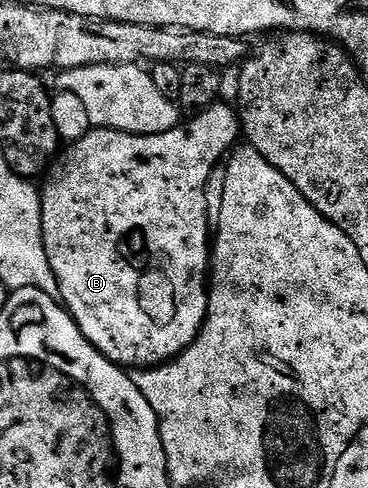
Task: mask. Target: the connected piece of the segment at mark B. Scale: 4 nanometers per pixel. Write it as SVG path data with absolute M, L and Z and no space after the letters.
M217 101L212 106L193 114L188 124L172 127L168 131L163 131L157 135L135 135L134 133L126 133L125 131L115 131L114 129L106 129L98 127L86 133L86 137L82 137L77 143L69 143L55 156L54 162L47 168L46 174L43 176L44 185L40 191L40 204L42 205L42 233L44 234L44 244L46 245L46 257L50 261L50 269L54 269L54 277L60 286L58 296L59 302L65 311L72 316L72 320L78 325L78 329L86 336L92 344L104 354L111 363L115 363L125 369L143 369L145 367L158 367L162 363L167 363L170 359L175 359L177 355L181 355L191 343L200 336L200 330L204 327L204 318L208 315L208 292L210 290L210 226L207 219L206 205L206 185L210 178L210 173L218 164L237 146L236 138L241 138L240 116L237 108L232 107L223 101Z

